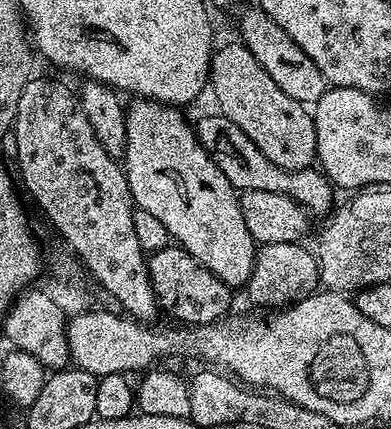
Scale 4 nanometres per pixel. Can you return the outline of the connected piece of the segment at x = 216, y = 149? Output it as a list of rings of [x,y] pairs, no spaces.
[[[220,114],[205,116],[201,121],[196,121],[195,131],[198,142],[207,150],[207,154],[215,162],[215,166],[219,166],[219,170],[223,170],[223,174],[227,174],[227,178],[233,183],[234,188],[247,191],[275,191],[290,196],[295,203],[301,205],[307,213],[314,217],[317,215],[325,218],[334,211],[334,185],[330,184],[328,176],[316,167],[289,171],[275,166],[274,162],[271,162],[255,146],[255,143],[251,142],[251,138],[247,134],[243,134],[243,131],[235,126],[234,122]]]

